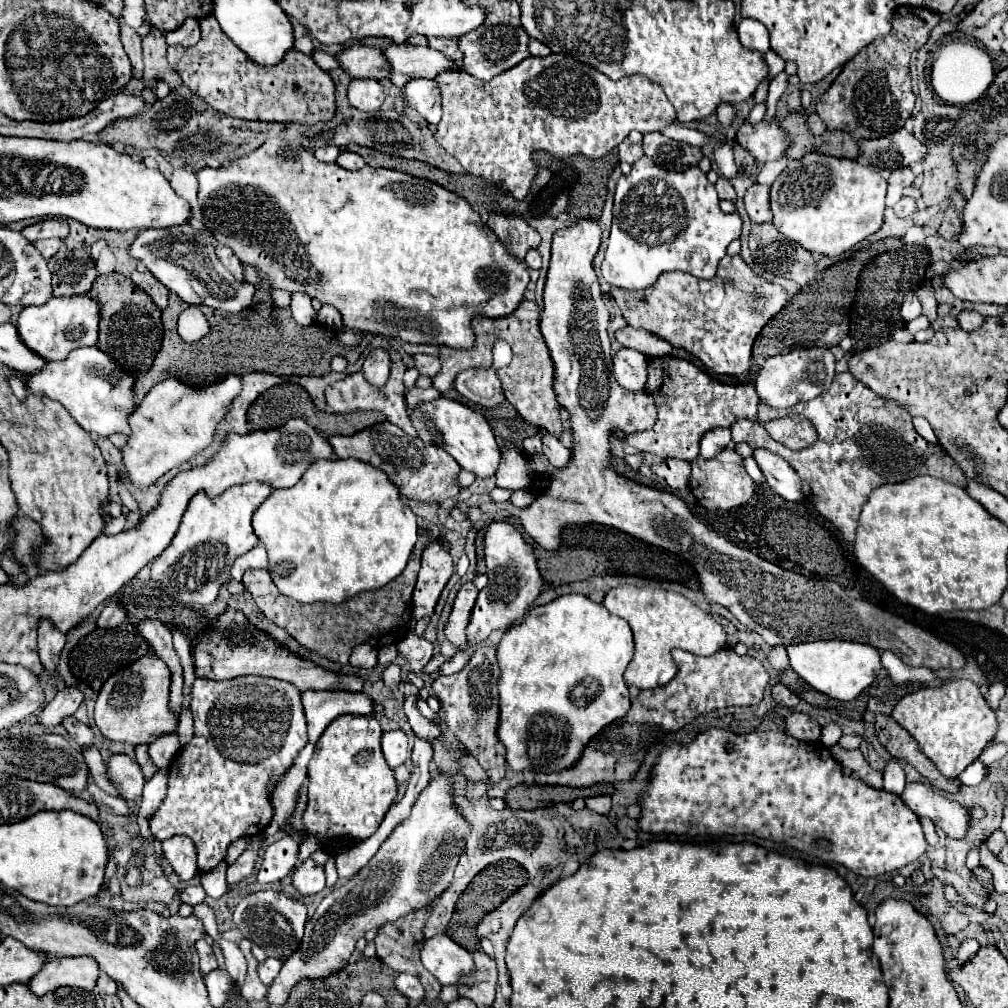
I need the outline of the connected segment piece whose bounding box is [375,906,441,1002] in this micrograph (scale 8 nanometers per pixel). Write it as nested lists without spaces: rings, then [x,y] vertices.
[[[425,906],[413,914],[407,914],[405,918],[399,918],[397,922],[385,922],[385,926],[377,928],[377,936],[375,936],[375,946],[377,946],[377,956],[393,970],[397,972],[407,972],[407,974],[413,974],[421,980],[421,984],[425,986],[425,1000],[427,1002],[435,1002],[439,1000],[439,994],[441,994],[441,984],[433,978],[433,974],[429,974],[421,960],[419,960],[419,950],[423,946],[423,928],[425,928],[425,922],[429,918],[429,912],[433,910],[433,906]]]

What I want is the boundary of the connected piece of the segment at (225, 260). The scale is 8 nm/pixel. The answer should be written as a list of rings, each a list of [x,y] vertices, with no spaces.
[[[217,246],[217,258],[221,260],[221,264],[239,280],[239,282],[243,282],[243,266],[241,266],[241,262],[237,260],[237,256],[229,250],[229,248],[225,248],[225,246]]]

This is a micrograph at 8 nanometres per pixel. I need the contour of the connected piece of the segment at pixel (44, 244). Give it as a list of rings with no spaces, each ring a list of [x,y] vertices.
[[[51,238],[51,240],[37,240],[33,246],[41,252],[41,256],[43,256],[45,260],[49,260],[51,256],[55,256],[55,254],[57,254],[57,250],[61,248],[61,244],[63,244],[63,240]]]

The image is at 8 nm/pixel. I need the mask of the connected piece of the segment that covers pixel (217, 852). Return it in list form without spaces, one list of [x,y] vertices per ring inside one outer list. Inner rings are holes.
[[[241,676],[241,678],[231,678],[231,680],[205,680],[205,678],[195,678],[193,686],[191,686],[191,714],[193,714],[193,738],[179,750],[179,754],[175,756],[173,764],[169,766],[169,786],[167,786],[167,796],[161,802],[159,810],[151,816],[149,820],[149,828],[153,832],[153,836],[157,840],[167,840],[175,834],[183,834],[189,836],[197,848],[197,862],[199,862],[199,870],[201,872],[209,872],[213,870],[227,852],[227,846],[239,838],[245,836],[257,836],[261,834],[271,818],[271,806],[269,806],[269,798],[267,798],[267,786],[271,782],[271,778],[283,774],[283,770],[293,762],[293,758],[299,754],[299,750],[307,744],[307,722],[305,722],[305,712],[301,706],[301,692],[297,692],[297,688],[289,682],[281,682],[275,678],[261,678],[261,676]]]

